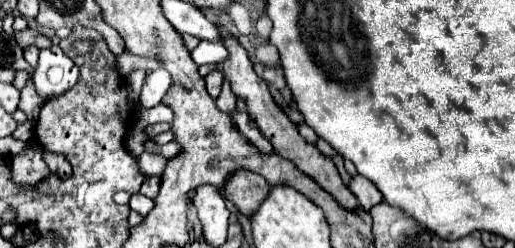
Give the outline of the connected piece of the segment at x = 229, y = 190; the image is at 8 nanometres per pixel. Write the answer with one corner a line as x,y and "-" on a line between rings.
239,169
227,177
223,185
223,197
231,201
239,209
239,213
243,213
245,217
251,217
257,211
263,197
267,195
267,189
269,185
263,177
259,177
257,173

